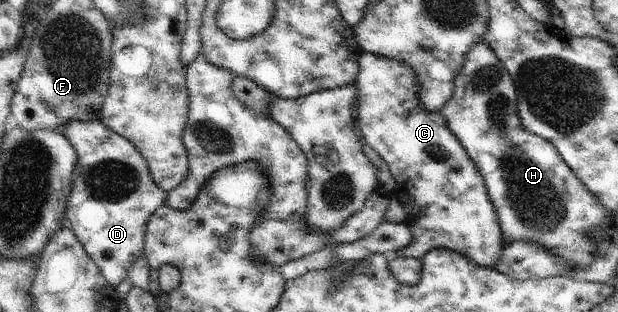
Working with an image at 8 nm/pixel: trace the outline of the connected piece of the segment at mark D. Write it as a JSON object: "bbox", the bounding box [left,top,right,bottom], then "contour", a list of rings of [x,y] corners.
{"bbox":[61,118,168,287],"contour":[[[95,118],[92,121],[67,121],[61,128],[62,135],[67,138],[71,143],[71,146],[77,151],[78,159],[76,160],[75,170],[72,174],[73,182],[72,187],[68,196],[68,201],[65,207],[64,218],[66,225],[75,233],[75,236],[79,239],[81,246],[85,249],[85,252],[93,259],[93,262],[97,263],[97,266],[101,269],[103,276],[107,279],[107,282],[111,286],[117,287],[121,284],[121,281],[128,276],[130,268],[133,263],[144,254],[144,242],[146,235],[147,223],[149,222],[150,216],[159,208],[163,203],[166,202],[168,193],[163,189],[160,189],[155,181],[151,178],[151,173],[148,169],[148,164],[139,149],[124,136],[121,136],[117,131],[108,129],[99,118]]]}

